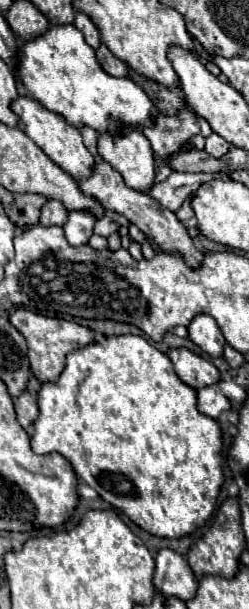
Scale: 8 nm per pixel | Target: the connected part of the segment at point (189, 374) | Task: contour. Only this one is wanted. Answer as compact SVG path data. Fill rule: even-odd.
M169 349L167 355L173 361L179 379L193 389L201 389L221 381L219 369L211 361L191 353L189 349Z

